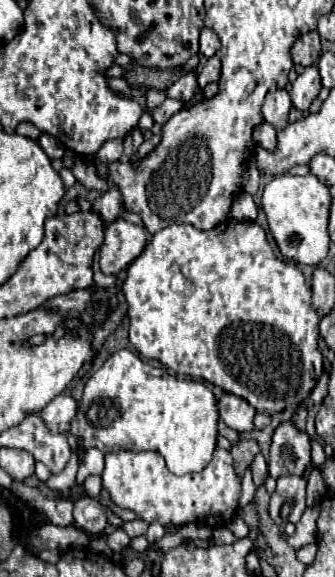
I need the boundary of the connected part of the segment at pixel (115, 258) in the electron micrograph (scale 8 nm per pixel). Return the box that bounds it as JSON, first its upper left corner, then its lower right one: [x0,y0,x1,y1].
[99,216,147,274]

